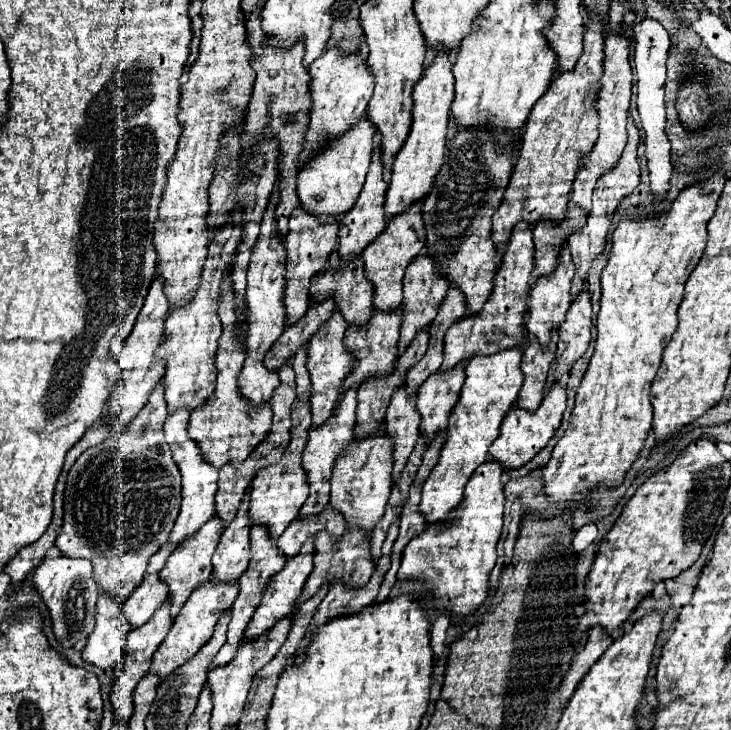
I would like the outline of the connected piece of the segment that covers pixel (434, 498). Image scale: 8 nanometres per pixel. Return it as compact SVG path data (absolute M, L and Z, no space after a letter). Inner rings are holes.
M522 346L500 350L490 356L474 354L466 362L466 380L460 390L460 398L448 418L446 428L448 438L442 446L438 464L434 466L434 470L430 472L428 480L422 486L420 512L426 516L426 522L444 520L448 516L448 510L452 510L462 502L464 486L470 474L486 460L490 444L500 434L502 418L518 400L518 392L524 380L520 360L522 360Z

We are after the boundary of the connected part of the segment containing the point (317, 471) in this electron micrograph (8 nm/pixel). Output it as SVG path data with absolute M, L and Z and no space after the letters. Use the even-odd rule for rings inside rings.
M348 388L340 394L338 406L332 410L332 416L318 426L312 426L308 430L308 444L304 448L304 456L302 456L302 468L306 470L308 476L308 484L310 484L310 496L304 502L304 506L300 508L300 516L310 516L310 514L320 514L324 510L324 506L328 504L330 498L330 476L332 476L332 468L334 462L338 458L338 454L342 452L342 448L348 444L348 440L352 440L354 436L354 412L356 412L356 388Z

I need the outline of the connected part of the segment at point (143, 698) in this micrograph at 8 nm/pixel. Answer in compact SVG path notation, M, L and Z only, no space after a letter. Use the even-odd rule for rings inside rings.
M148 672L140 684L134 690L134 704L152 704L154 696L156 696L156 686L160 680L156 680L156 676L152 676L152 672Z

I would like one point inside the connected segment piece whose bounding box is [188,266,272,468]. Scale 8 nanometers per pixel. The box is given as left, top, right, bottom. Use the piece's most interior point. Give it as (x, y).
(227, 426)

